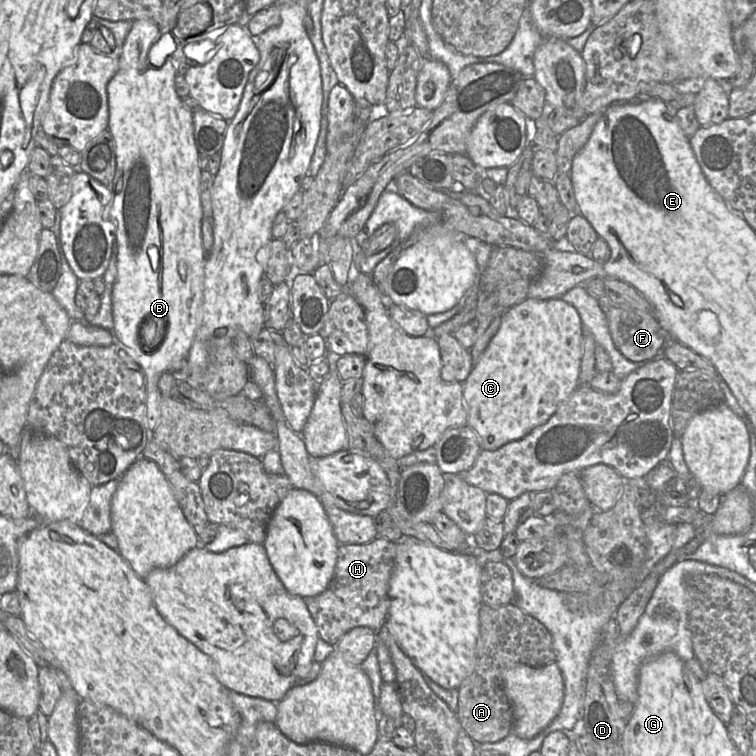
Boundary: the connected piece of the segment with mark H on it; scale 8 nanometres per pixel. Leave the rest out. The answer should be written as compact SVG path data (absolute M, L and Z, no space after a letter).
M375 538L366 544L340 544L333 577L318 596L317 614L313 618L319 638L335 646L339 639L355 627L365 626L378 632L386 625L390 598L390 577L394 568L398 543Z

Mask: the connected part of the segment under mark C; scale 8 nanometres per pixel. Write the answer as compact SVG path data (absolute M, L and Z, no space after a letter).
M526 298L507 309L497 333L463 382L467 426L477 434L481 450L494 451L525 437L545 424L559 404L580 387L583 340L584 327L577 310L561 298Z

